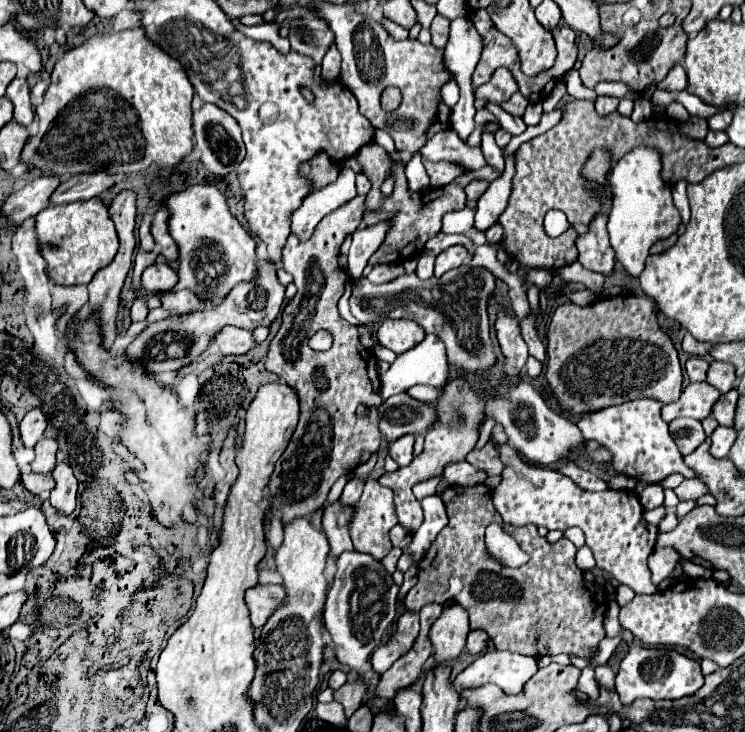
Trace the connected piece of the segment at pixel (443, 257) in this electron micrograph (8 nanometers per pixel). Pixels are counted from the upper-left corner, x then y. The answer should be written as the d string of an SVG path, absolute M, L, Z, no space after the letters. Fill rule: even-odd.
M463 244L445 248L445 250L437 256L437 270L435 270L435 276L441 276L441 274L445 274L445 272L451 270L451 268L461 266L463 260L467 258L467 254L469 254L469 250L467 250Z

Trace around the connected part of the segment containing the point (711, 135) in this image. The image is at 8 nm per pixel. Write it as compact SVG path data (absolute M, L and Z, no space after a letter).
M709 130L704 142L711 148L722 146L729 142L728 136L724 131L711 131Z

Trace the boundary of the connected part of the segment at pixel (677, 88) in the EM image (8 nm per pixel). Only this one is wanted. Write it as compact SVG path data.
M673 64L673 68L669 70L669 74L659 82L661 90L669 90L669 92L683 92L687 90L687 74L683 70L681 64Z

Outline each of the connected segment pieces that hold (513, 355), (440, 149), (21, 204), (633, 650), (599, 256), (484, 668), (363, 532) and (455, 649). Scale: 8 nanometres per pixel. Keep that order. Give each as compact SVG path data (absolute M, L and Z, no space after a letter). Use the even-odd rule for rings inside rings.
M499 312L497 314L497 322L495 322L495 328L497 328L497 340L499 340L499 346L507 358L507 364L505 364L505 378L513 378L519 374L519 370L525 366L525 360L529 356L527 352L527 344L523 342L521 338L521 332L519 332L519 322L513 320L507 312Z
M453 128L437 132L421 148L421 154L431 162L459 162L469 170L479 170L487 164L481 154L481 148L467 146Z
M41 176L29 182L23 190L11 192L1 204L1 216L13 220L13 224L19 226L23 220L35 216L37 212L49 206L49 196L59 186L59 182L59 178Z
M631 644L629 654L623 658L621 668L615 678L615 688L621 704L631 704L637 698L651 700L677 700L689 694L695 694L703 686L703 674L699 662L675 652L675 650L659 650L659 648L643 648Z
M599 214L585 236L577 238L577 250L579 250L579 262L593 272L609 274L615 264L615 252L609 244L607 236L607 216Z
M485 652L453 680L461 688L497 684L505 694L521 692L523 684L537 672L537 658L517 652Z
M369 480L363 488L363 496L359 498L359 502L353 508L355 508L355 514L351 520L349 534L351 534L355 550L367 552L375 560L381 560L391 550L391 540L389 540L387 532L397 524L397 516L393 510L393 492L385 486L381 486L377 480Z
M459 604L445 608L429 630L429 642L433 646L435 664L443 664L457 658L465 648L469 630L471 628L467 612Z

